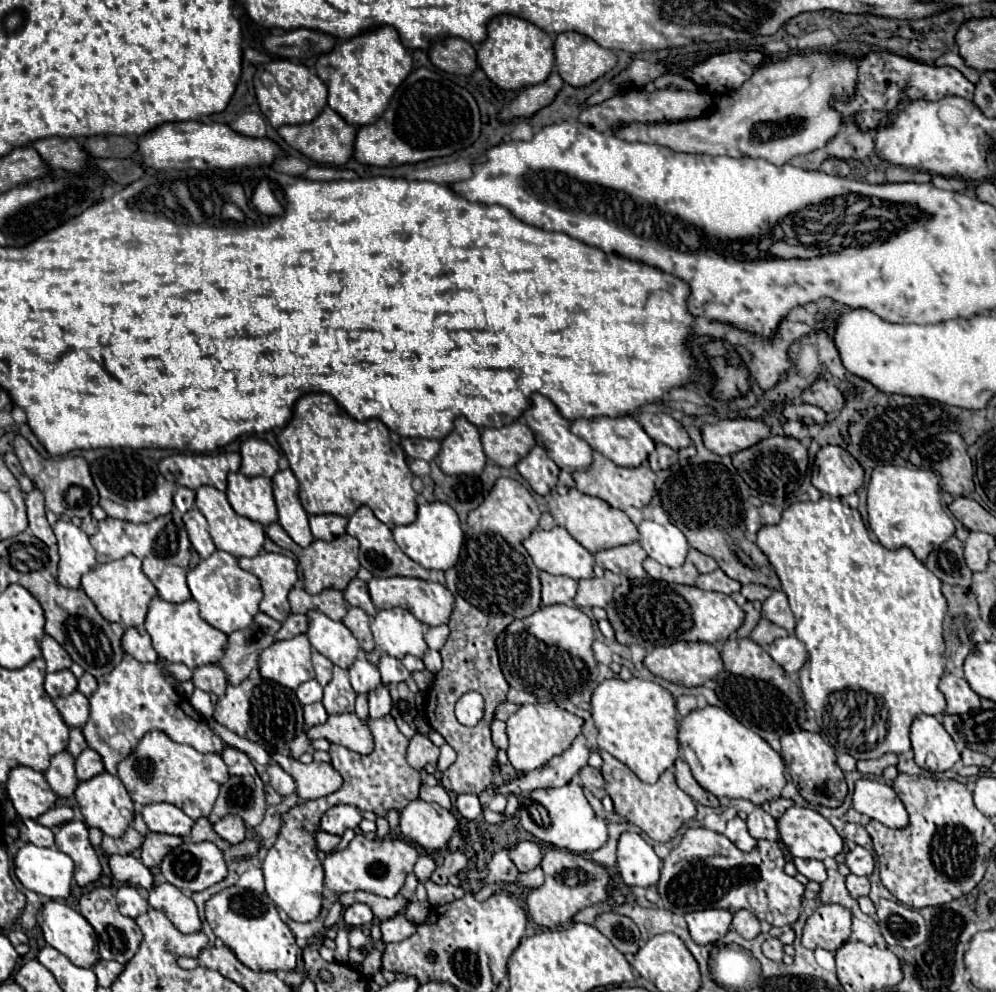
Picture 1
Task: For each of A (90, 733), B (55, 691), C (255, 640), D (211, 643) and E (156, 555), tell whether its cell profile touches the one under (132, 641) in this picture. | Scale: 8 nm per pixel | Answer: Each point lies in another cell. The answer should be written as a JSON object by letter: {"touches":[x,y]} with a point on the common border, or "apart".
{"A":{"touches":[138,660]},"B":"apart","C":"apart","D":{"touches":[151,641]},"E":"apart"}

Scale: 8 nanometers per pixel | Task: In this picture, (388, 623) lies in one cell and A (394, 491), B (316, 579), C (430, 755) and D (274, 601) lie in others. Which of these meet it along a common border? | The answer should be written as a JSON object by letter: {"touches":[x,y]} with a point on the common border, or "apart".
{"A":"apart","B":"apart","C":"apart","D":"apart"}

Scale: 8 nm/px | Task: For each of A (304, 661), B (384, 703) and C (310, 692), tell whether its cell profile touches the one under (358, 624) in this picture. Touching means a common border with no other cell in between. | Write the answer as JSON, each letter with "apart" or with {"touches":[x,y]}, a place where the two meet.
{"A":"apart","B":"apart","C":"apart"}

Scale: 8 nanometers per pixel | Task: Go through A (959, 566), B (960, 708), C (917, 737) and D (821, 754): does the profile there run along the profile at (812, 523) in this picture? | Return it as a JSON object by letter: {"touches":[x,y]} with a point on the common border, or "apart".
{"A":{"touches":[933,573]},"B":{"touches":[942,692]},"C":{"touches":[912,722]},"D":{"touches":[828,742]}}

